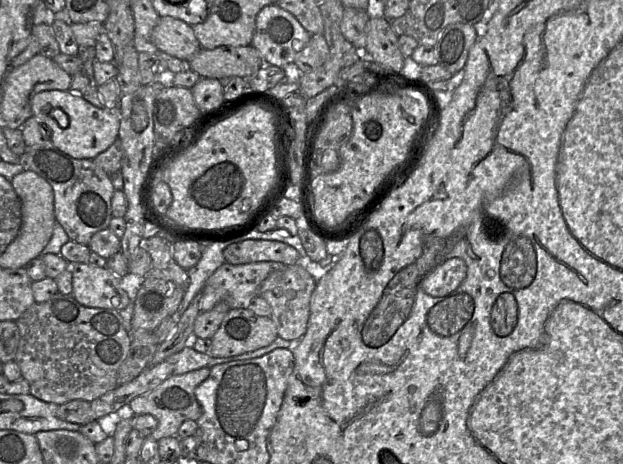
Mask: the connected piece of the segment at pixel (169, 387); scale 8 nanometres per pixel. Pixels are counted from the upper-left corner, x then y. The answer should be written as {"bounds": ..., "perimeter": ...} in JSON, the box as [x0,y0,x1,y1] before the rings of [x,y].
{"bounds":[128,368,209,441],"perimeter":[[[200,368],[185,374],[172,375],[151,391],[134,398],[129,403],[128,406],[134,415],[150,414],[157,419],[158,425],[156,429],[147,438],[158,441],[164,437],[173,437],[184,421],[197,421],[199,419],[202,410],[194,391],[209,376],[209,373],[209,368]]]}

